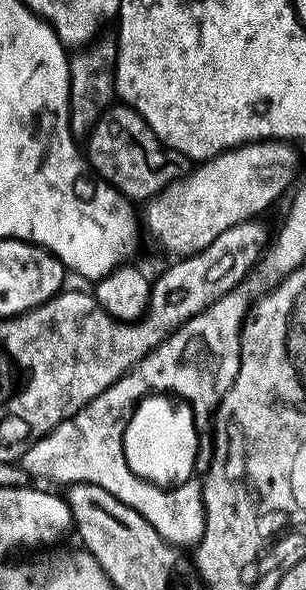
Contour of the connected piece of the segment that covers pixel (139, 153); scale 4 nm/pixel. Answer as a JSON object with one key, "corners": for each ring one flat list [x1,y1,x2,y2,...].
{"corners":[[113,104,106,110,91,133,86,135,85,157,98,177,139,204,154,198,189,172,188,158,168,148,132,106,122,104]]}

